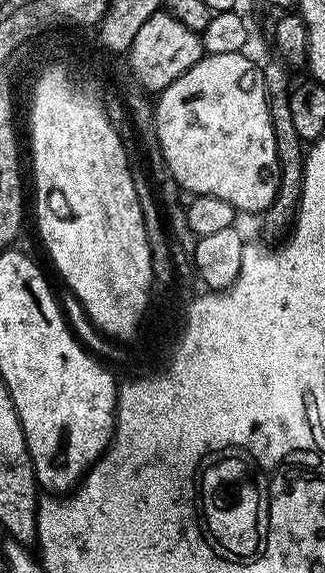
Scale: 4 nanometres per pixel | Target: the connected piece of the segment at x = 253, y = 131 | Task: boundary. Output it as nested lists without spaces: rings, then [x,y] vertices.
[[[218,53],[217,55],[205,54],[203,59],[199,59],[182,77],[178,77],[171,83],[165,91],[159,92],[154,103],[154,136],[160,142],[160,155],[164,158],[164,163],[168,166],[170,174],[176,178],[176,183],[186,190],[192,191],[193,196],[209,195],[218,197],[222,201],[228,201],[237,212],[257,211],[263,213],[274,201],[276,190],[279,189],[280,167],[275,151],[274,125],[271,124],[270,109],[268,108],[268,90],[264,88],[264,72],[252,59],[247,59],[244,53]]]

